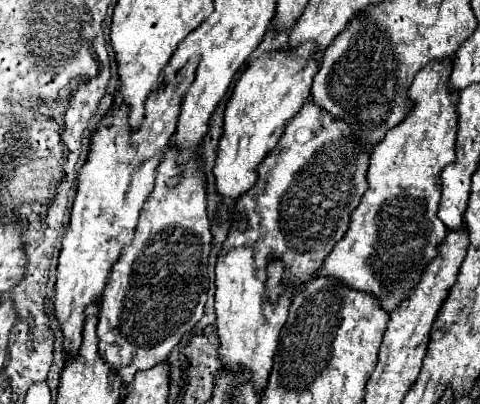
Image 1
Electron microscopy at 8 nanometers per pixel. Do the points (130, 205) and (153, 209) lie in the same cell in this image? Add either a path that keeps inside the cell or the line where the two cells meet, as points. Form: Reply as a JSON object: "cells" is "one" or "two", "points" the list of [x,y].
{"cells":"two","points":[[140,215],[140,211],[142,210],[144,203],[146,203],[146,201],[148,200],[148,197]]}

